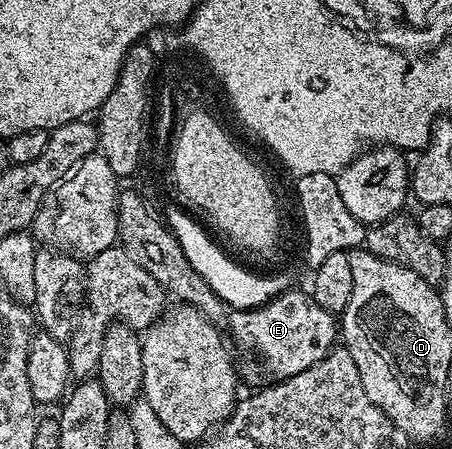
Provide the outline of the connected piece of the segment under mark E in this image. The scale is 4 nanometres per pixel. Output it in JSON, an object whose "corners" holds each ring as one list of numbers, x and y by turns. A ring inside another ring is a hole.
{"corners":[[292,289,284,291,282,295,271,299,259,307,248,307,246,310,232,310,231,335,235,343,243,351,255,351,257,358,263,362,263,371,275,381,282,381,293,377,297,373,305,373,309,365,317,365,333,350,337,343,337,319,334,314,321,305,317,305,315,298,306,290]]}

